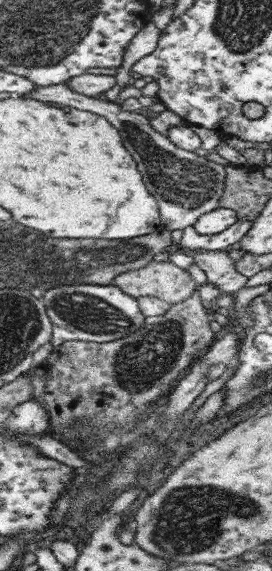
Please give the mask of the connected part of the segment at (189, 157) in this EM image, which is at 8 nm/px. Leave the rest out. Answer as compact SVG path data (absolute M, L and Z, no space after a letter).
M56 84L40 87L21 98L34 98L34 100L54 102L63 107L74 107L87 110L104 116L125 139L125 145L132 152L142 171L144 181L153 196L158 199L161 210L162 222L166 229L182 230L188 226L194 226L198 218L207 212L219 209L220 200L224 197L226 182L226 167L218 162L212 162L204 156L198 156L196 152L190 152L176 146L176 143L158 130L152 128L150 118L136 114L136 112L125 112L119 101L108 99L100 100L98 97L88 97L73 92L67 84Z

